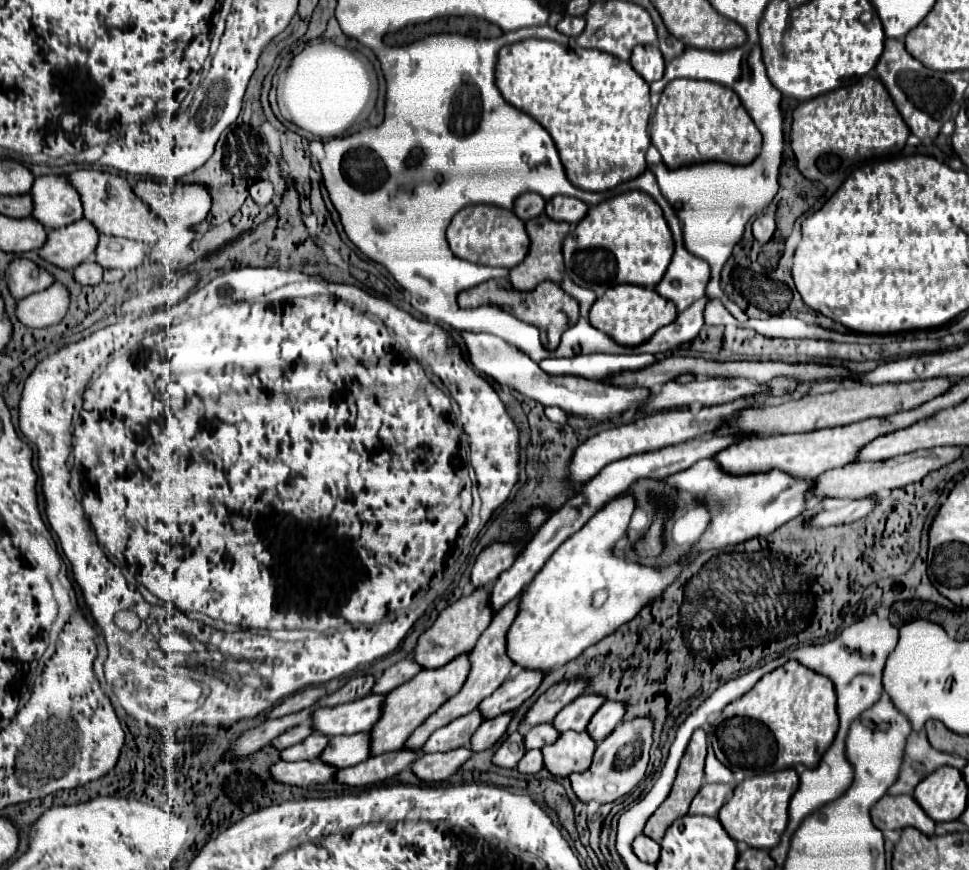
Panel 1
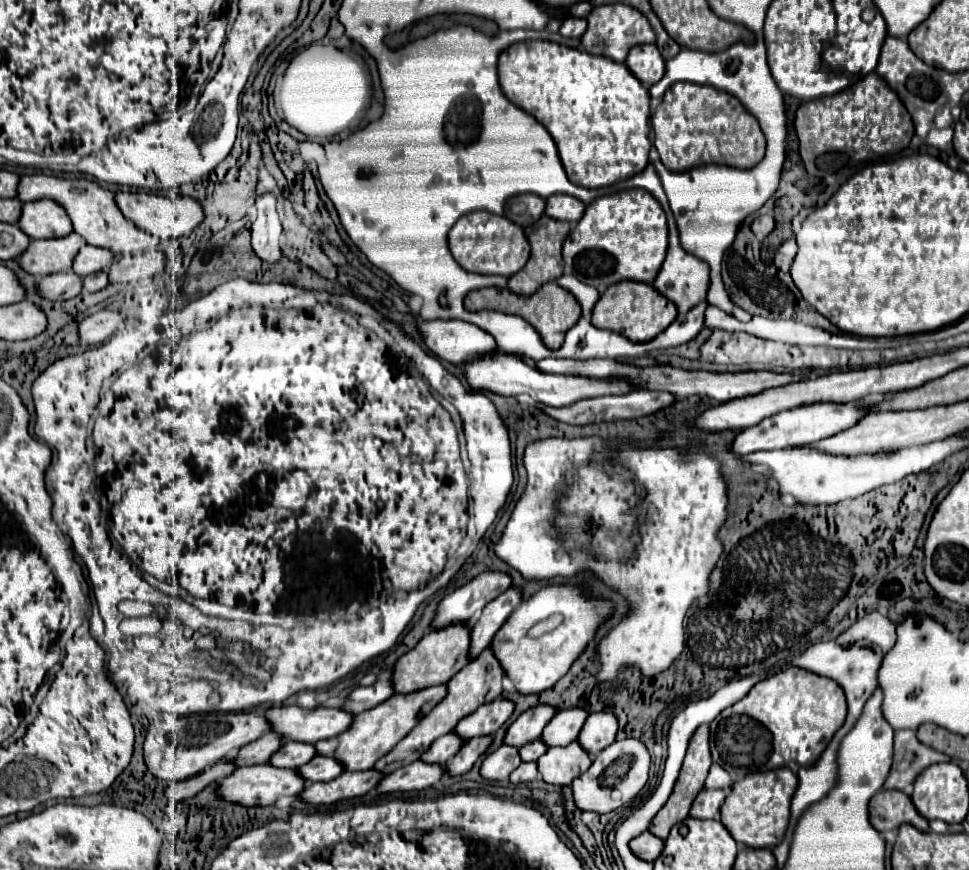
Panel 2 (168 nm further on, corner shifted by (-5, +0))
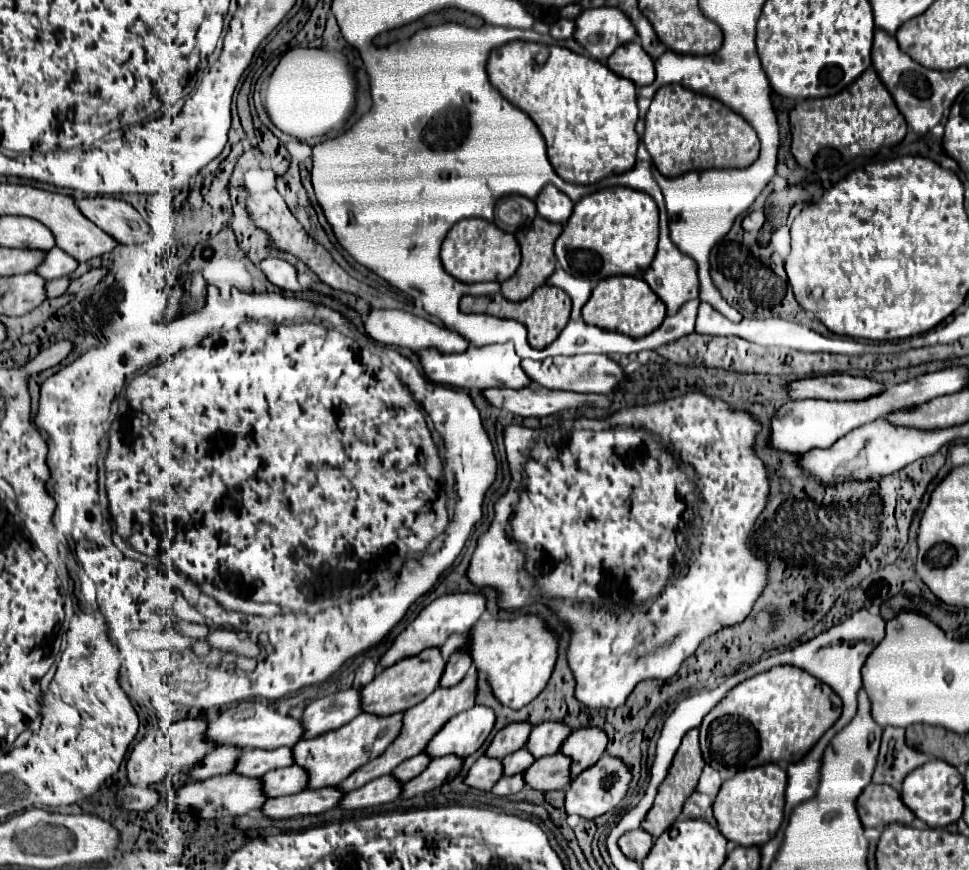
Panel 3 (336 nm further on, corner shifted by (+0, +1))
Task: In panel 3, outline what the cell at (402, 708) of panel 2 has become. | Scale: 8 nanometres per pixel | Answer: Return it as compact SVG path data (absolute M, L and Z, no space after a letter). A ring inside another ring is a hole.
M359 714L355 720L349 724L321 734L313 740L299 740L293 746L293 762L301 766L307 772L307 788L325 788L325 786L339 786L349 774L353 774L357 768L367 764L369 760L381 756L385 748L397 738L399 728L401 728L401 718L403 714L393 714L393 716L373 716L373 714Z

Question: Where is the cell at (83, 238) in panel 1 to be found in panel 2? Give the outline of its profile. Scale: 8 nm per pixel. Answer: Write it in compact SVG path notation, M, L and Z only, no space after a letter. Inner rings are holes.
M70 233L58 239L36 239L30 243L26 253L20 257L20 265L32 275L52 275L70 271L74 257L86 245L78 233Z

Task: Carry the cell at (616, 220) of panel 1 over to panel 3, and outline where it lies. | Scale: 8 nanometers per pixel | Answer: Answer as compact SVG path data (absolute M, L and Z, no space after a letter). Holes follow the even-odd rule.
M625 186L603 188L599 192L581 198L575 204L571 218L567 220L567 226L563 228L561 236L555 242L555 256L565 272L579 278L589 278L593 282L613 274L643 274L643 270L649 268L657 252L657 238L659 238L659 210L657 204L651 200L651 196L645 196L645 192L637 192Z

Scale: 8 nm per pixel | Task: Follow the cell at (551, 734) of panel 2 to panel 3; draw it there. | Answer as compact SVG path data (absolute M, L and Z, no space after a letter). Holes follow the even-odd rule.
M539 724L531 730L531 736L525 744L525 748L533 754L533 758L543 758L557 754L563 740L569 736L569 728L565 724Z

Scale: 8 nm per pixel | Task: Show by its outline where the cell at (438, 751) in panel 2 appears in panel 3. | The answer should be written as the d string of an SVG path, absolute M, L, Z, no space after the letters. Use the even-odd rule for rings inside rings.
M417 754L417 756L405 760L403 764L399 764L399 766L391 772L391 776L393 776L395 780L399 780L399 782L409 782L411 778L419 776L419 774L427 768L429 762L431 762L431 760L429 760L425 754Z

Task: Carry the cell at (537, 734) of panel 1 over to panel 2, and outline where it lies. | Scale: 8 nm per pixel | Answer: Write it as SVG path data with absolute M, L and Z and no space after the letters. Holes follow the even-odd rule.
M536 739L536 741L520 747L520 757L522 757L522 761L538 761L538 757L546 753L546 749L548 749L548 745L542 739Z

